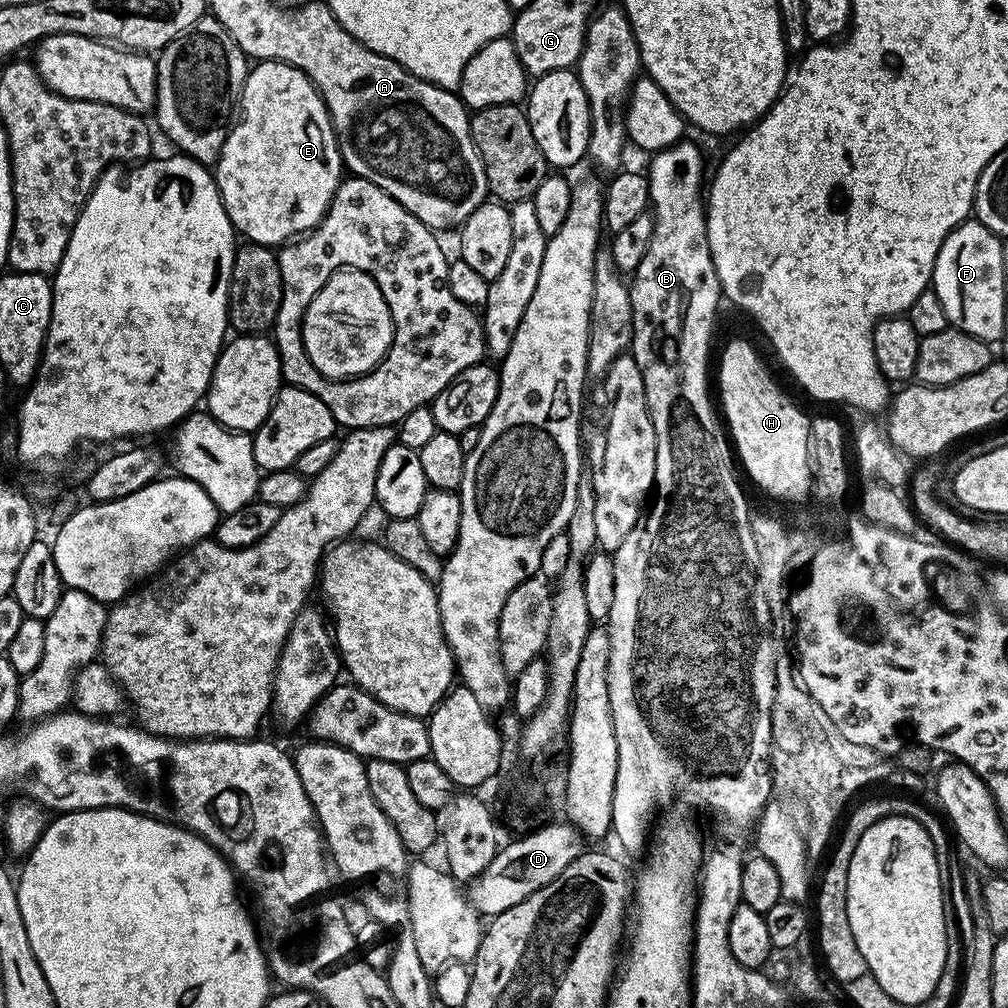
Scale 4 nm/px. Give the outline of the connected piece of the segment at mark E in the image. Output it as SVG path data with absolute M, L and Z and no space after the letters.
M262 60L251 65L240 94L238 119L228 129L214 175L226 214L245 241L280 246L311 232L320 223L340 185L342 161L328 107L302 70L280 60Z

